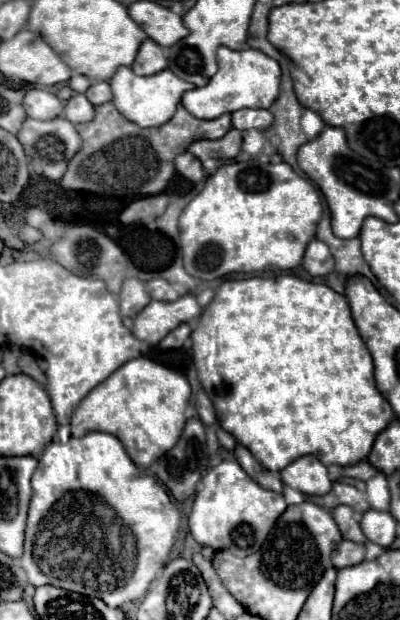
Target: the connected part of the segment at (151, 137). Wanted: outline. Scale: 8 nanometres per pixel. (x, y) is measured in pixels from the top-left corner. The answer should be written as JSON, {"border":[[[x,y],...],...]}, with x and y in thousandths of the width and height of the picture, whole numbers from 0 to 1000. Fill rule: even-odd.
{"border":[[[268,165],[238,174],[238,194],[193,200],[193,206],[208,219],[208,239],[178,255],[178,265],[153,287],[153,300],[168,306],[338,323],[408,310],[438,277],[438,252],[463,245],[488,226],[563,219],[578,210],[578,184],[558,184],[538,194],[498,194],[448,171],[443,184],[418,200],[398,206],[353,206],[303,187],[283,165]]]}

